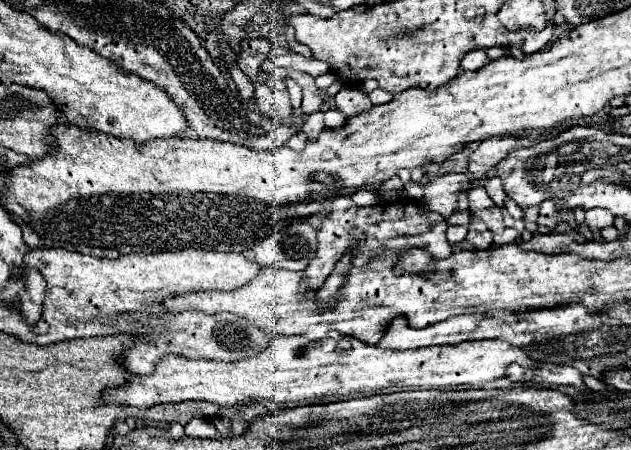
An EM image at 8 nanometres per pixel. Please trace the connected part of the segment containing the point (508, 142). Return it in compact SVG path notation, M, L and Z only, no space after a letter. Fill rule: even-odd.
M512 135L510 137L494 137L480 141L478 149L470 155L468 169L472 173L472 179L482 179L490 169L494 169L504 157L508 157L516 149L516 141Z

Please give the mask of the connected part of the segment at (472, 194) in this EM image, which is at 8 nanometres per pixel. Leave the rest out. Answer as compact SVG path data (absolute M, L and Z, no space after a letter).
M477 185L468 191L469 209L479 217L492 233L504 231L504 221L501 208L488 196L483 186Z

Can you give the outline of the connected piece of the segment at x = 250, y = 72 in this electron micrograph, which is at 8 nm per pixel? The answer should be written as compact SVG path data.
M244 39L240 43L240 53L238 53L238 65L240 69L252 79L258 79L258 71L260 71L260 63L264 61L264 57L270 51L270 41L268 39Z

